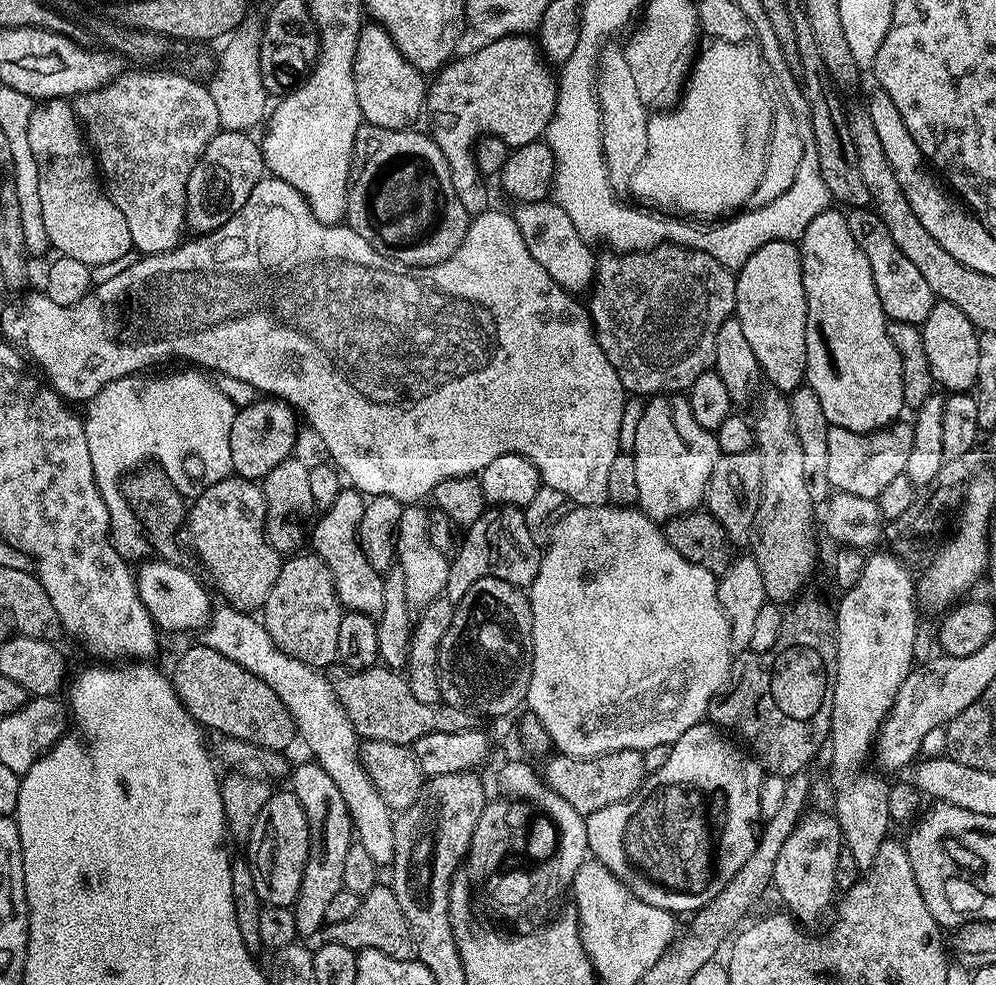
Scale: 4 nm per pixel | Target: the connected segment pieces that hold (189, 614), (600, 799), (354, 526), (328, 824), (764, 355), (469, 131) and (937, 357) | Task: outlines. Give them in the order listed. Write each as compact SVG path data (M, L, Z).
M148 558L139 565L141 568L137 567L134 572L136 592L142 598L150 618L161 633L183 634L182 632L192 631L195 633L211 616L214 607L214 601L200 585L199 578L194 573L179 568L178 565L179 563L171 560Z
M614 750L601 756L561 756L552 754L543 761L542 779L553 788L574 810L590 813L614 806L631 796L643 786L646 779L644 753L634 750Z
M351 486L341 487L338 498L334 498L334 506L323 509L319 513L316 525L310 528L311 551L326 562L330 574L334 578L334 590L338 594L341 605L349 612L361 612L367 616L378 618L382 614L384 595L381 572L374 570L362 552L358 528L362 522L362 510L366 503L364 493Z
M315 762L300 764L292 772L290 790L302 802L302 810L308 823L308 861L302 874L302 886L294 905L296 930L301 937L312 936L325 927L326 909L334 894L344 888L342 873L346 871L346 853L354 843L354 829L346 798L335 784L334 778Z
M775 240L766 242L766 246L758 246L750 258L735 273L736 278L736 311L734 318L742 326L746 342L750 342L750 350L754 350L754 358L758 358L763 379L768 380L773 389L790 394L801 387L806 380L806 290L802 282L802 258L800 249L793 241Z
M531 35L503 36L481 44L484 45L477 52L472 52L469 56L457 55L435 73L433 80L436 81L431 81L426 97L426 112L427 115L432 115L430 135L442 154L446 154L450 178L454 182L454 194L458 194L462 206L466 206L469 217L482 214L490 207L489 181L476 164L474 149L477 140L482 136L493 136L502 138L502 142L509 146L519 146L541 139L547 133L550 118L554 114L558 83L553 69L546 63L537 41Z
M937 299L933 304L930 314L922 325L924 341L926 342L926 359L930 362L930 374L937 385L940 384L949 393L967 392L975 389L978 378L978 342L980 336L978 330L950 302Z

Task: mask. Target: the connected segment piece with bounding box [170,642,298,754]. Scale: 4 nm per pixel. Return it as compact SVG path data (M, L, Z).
M202 643L193 644L193 648L179 653L180 661L170 672L170 679L182 706L196 719L196 723L205 729L221 732L228 740L240 740L253 746L261 744L272 754L283 753L283 748L290 747L298 733L290 710L282 704L282 698L278 698L278 694L274 694L262 678L238 666L238 662L222 658L218 650L210 650Z

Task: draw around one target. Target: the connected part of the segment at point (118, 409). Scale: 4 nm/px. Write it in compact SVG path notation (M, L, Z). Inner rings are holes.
M200 370L188 371L192 372L172 372L169 376L137 374L118 378L106 385L95 398L87 401L88 413L83 413L82 416L86 446L90 446L90 466L94 470L96 489L106 503L107 514L110 515L111 542L119 556L129 562L145 559L151 553L151 544L144 535L143 525L137 522L124 497L122 481L129 473L139 469L145 462L151 462L188 498L202 495L210 486L214 486L214 482L222 482L233 475L230 458L232 416L223 416L212 397L219 394L220 388L212 381L215 379L211 375Z

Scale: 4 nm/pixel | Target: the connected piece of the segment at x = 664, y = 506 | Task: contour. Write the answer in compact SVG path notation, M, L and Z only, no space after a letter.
M657 394L645 403L631 454L638 466L638 507L657 522L697 511L705 503L714 466L722 455L716 433L698 426L684 394Z

